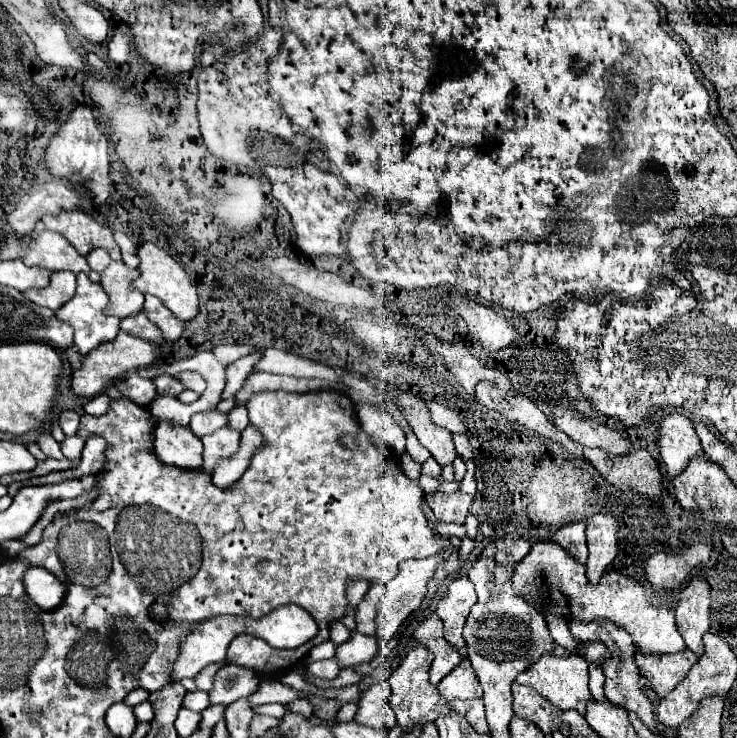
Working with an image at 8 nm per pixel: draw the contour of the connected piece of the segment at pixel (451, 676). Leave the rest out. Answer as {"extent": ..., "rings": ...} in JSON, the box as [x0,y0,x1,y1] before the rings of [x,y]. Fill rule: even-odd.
{"extent":[438,658,482,702],"rings":[[[464,658],[452,672],[448,672],[440,684],[438,684],[440,694],[450,702],[450,700],[466,700],[466,698],[480,698],[482,688],[480,682],[470,666],[470,660]]]}

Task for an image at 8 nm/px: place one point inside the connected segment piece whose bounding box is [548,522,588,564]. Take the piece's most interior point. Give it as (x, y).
(571, 537)

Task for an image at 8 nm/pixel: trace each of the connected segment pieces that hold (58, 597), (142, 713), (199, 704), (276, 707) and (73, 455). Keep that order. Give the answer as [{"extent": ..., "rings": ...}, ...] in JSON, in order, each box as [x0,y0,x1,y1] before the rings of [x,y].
[{"extent":[24,568,64,610],"rings":[[[28,568],[24,574],[24,588],[42,610],[56,608],[64,598],[64,584],[44,568]]]},{"extent":[134,702,154,722],"rings":[[[144,702],[144,704],[138,704],[134,708],[136,712],[136,722],[150,722],[154,718],[154,712],[152,712],[152,706],[150,702]]]},{"extent":[183,690,210,712],"rings":[[[200,690],[187,692],[183,700],[183,707],[192,710],[192,712],[202,712],[208,706],[210,706],[208,694],[206,692],[200,692]]]},{"extent":[256,704,286,718],"rings":[[[266,704],[266,706],[260,706],[260,708],[256,706],[256,712],[258,714],[268,714],[268,716],[274,716],[274,718],[282,718],[286,708],[280,706],[280,704]]]},{"extent":[60,434,84,460],"rings":[[[74,434],[74,436],[68,436],[60,446],[62,446],[62,452],[68,460],[78,460],[80,452],[84,448],[84,438],[80,434]]]}]

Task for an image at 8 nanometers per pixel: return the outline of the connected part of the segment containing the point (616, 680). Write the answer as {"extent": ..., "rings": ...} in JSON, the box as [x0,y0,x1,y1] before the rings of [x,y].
{"extent":[570,620,644,708],"rings":[[[572,620],[570,632],[578,642],[600,640],[612,650],[612,660],[604,662],[604,668],[602,668],[606,674],[604,690],[606,690],[606,698],[612,704],[618,704],[624,708],[624,702],[626,702],[626,694],[624,694],[626,690],[624,688],[644,688],[644,684],[640,684],[642,682],[640,668],[636,666],[636,660],[634,660],[636,648],[632,644],[632,636],[628,636],[628,632],[624,632],[624,628],[616,628],[616,624],[612,624],[610,620],[592,620],[592,624],[584,624],[584,620]]]}

